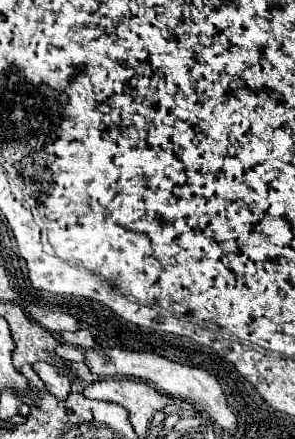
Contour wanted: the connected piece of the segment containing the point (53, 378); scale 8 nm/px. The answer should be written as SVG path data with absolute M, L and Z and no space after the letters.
M35 363L35 365L33 365L33 371L41 377L41 381L43 381L45 387L47 387L47 391L49 391L55 399L65 401L65 399L69 397L69 393L71 393L71 381L63 379L63 375L59 375L59 373L55 371L55 367L51 367L49 363Z

